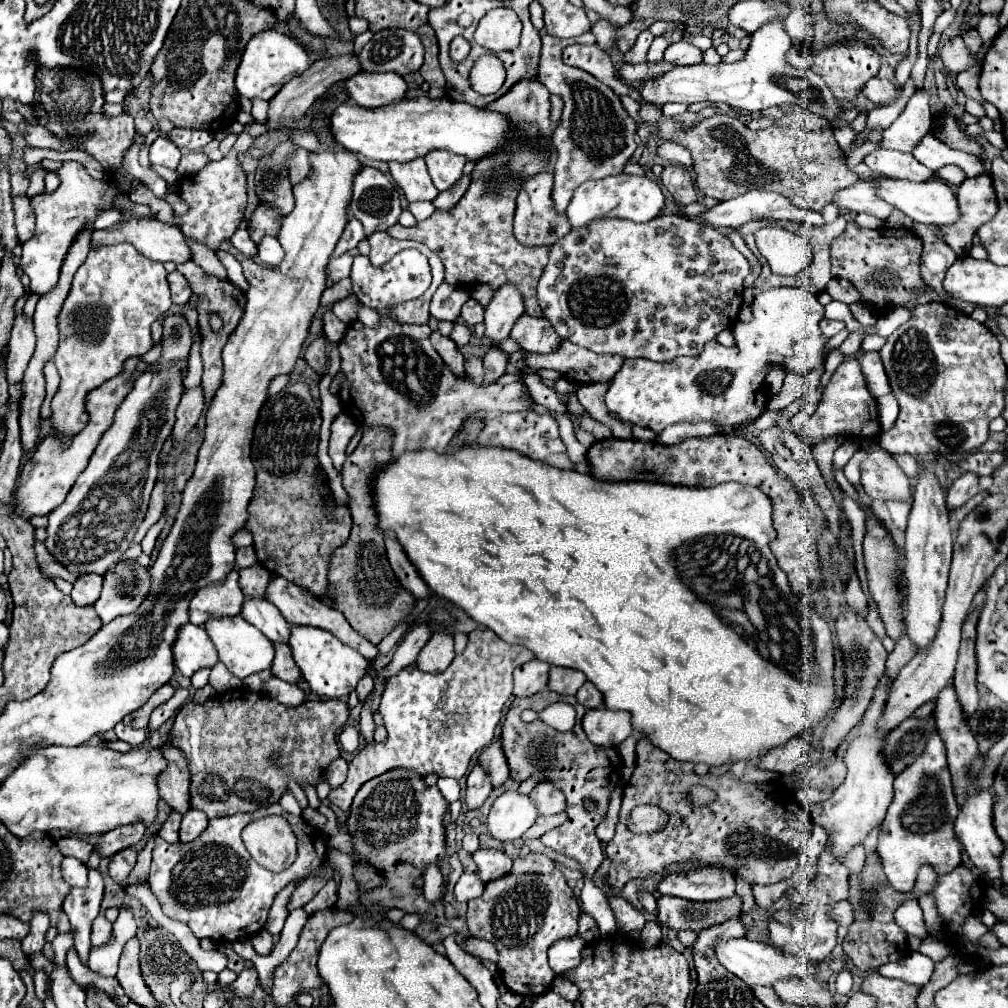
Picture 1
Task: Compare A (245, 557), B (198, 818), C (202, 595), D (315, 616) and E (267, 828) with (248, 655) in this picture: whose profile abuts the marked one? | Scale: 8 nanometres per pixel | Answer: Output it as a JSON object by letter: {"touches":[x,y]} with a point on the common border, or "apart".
{"A":"apart","B":"apart","C":{"touches":[220,616]},"D":"apart","E":"apart"}

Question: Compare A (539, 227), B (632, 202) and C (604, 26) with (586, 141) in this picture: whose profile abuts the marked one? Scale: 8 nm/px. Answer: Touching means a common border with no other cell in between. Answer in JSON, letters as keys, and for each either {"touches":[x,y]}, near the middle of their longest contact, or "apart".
{"A":{"touches":[551,194]},"B":{"touches":[586,181]},"C":{"touches":[595,36]}}

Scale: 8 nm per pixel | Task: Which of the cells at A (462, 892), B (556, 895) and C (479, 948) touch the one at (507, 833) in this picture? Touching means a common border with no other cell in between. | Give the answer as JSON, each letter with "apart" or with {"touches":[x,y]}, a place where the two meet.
{"A":"apart","B":"apart","C":"apart"}

